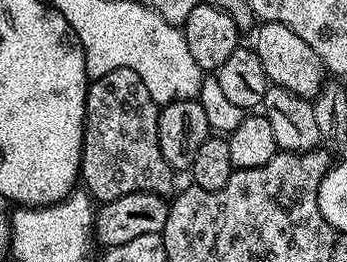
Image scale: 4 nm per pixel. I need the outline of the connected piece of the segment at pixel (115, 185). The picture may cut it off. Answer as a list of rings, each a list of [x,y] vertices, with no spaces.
[[[116,68],[87,85],[80,182],[95,203],[111,202],[132,192],[166,196],[175,189],[176,171],[160,152],[159,109],[132,68]]]

